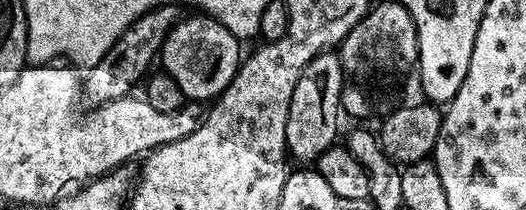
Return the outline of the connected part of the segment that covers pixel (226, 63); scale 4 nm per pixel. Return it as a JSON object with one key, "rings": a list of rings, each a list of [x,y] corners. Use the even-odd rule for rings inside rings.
{"rings":[[[207,16],[181,17],[164,38],[158,55],[163,73],[168,74],[182,88],[185,99],[212,100],[232,83],[242,61],[241,39],[235,38],[221,22]]]}

